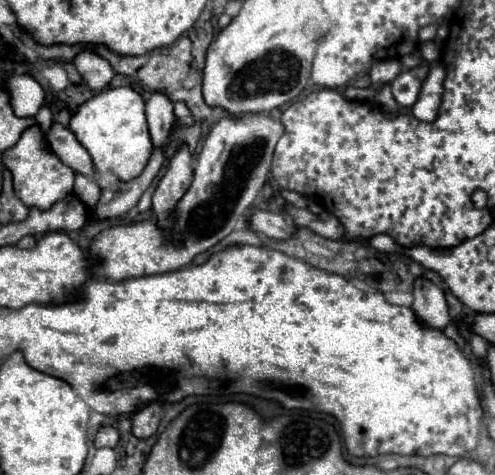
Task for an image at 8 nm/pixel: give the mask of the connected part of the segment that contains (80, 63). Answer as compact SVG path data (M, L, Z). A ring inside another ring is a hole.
M81 52L75 60L73 60L77 72L81 74L81 78L85 80L85 84L93 90L93 92L101 92L103 88L107 88L107 84L111 82L111 78L115 76L111 64L107 60L103 60L99 54L95 52Z

